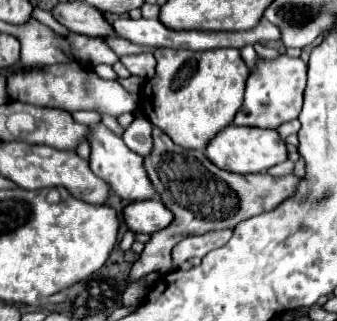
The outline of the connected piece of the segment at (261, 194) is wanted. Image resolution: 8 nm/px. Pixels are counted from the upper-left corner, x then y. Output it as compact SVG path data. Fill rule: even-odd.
M154 128L152 132L154 148L144 158L144 168L148 172L148 178L156 192L160 194L162 202L174 210L174 226L168 226L166 230L160 230L158 234L152 234L150 242L146 242L140 258L134 262L130 276L126 282L136 282L142 276L150 272L170 272L174 270L170 264L170 250L188 234L204 234L210 230L222 230L222 228L234 228L238 222L268 212L278 202L286 200L290 194L294 194L294 186L300 182L300 178L288 174L282 178L274 178L270 174L232 174L226 170L220 170L214 166L208 156L200 150L186 150L174 142L160 130Z

